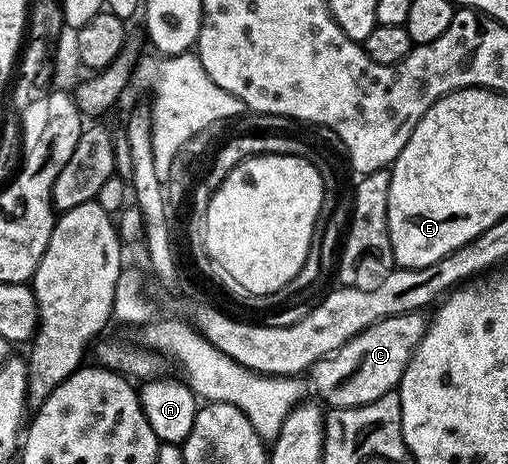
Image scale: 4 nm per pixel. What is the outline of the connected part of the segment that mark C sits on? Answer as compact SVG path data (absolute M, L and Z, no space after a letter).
M419 311L387 317L380 319L378 323L372 323L367 329L351 337L351 341L347 341L331 354L324 355L309 368L307 383L312 394L314 391L318 395L314 396L330 408L358 407L383 397L400 384L426 326L426 316Z

